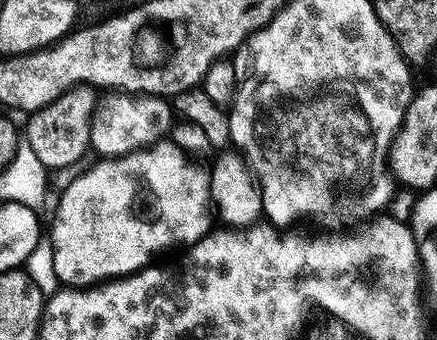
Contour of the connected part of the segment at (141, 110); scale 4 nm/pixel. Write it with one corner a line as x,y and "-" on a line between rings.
109,93
93,113
89,146
98,156
116,157
143,151
162,142
175,123
175,112
161,97
134,97
128,93

